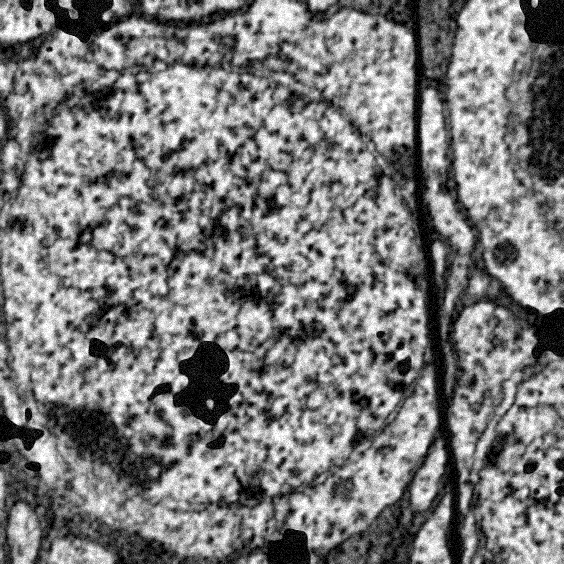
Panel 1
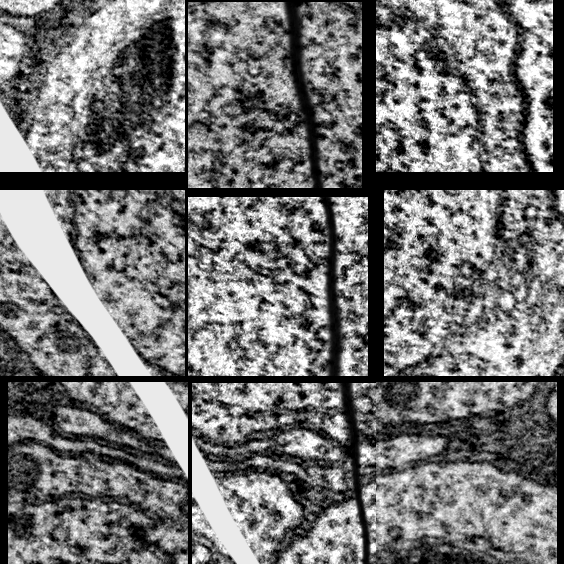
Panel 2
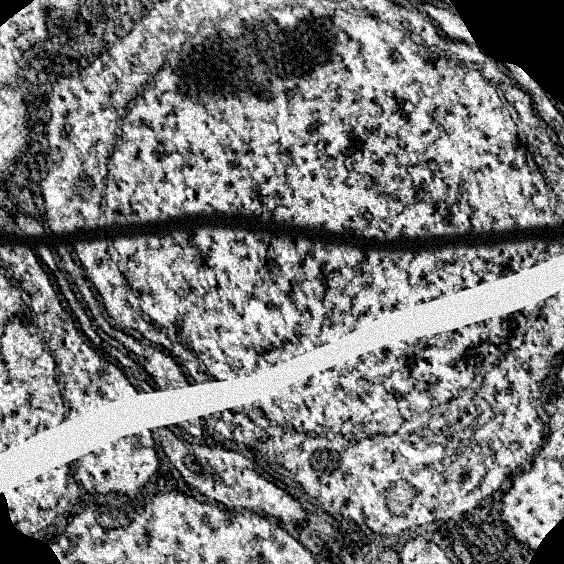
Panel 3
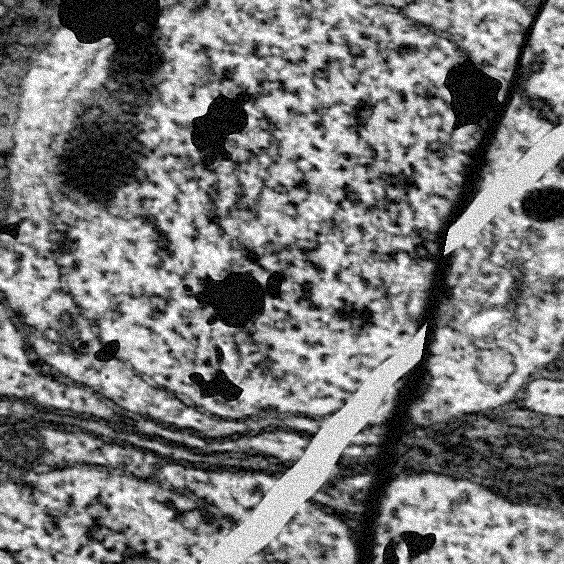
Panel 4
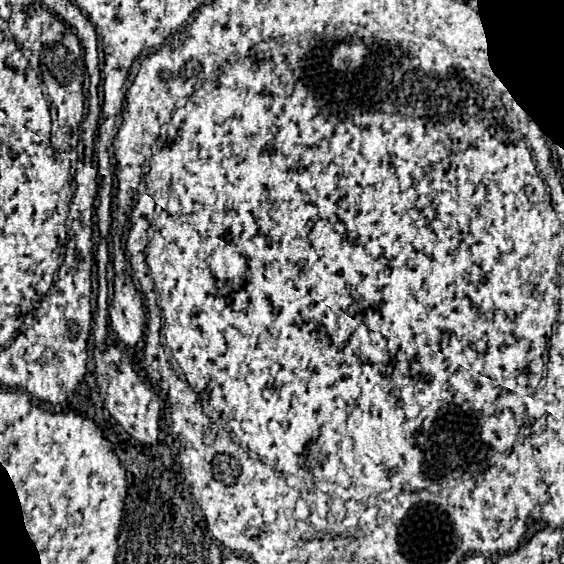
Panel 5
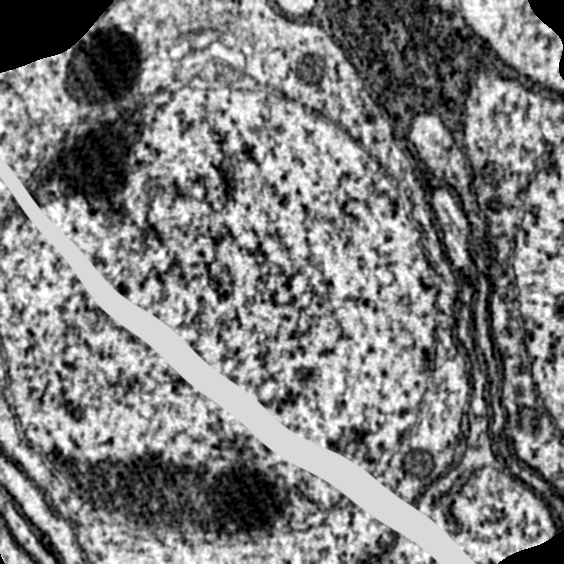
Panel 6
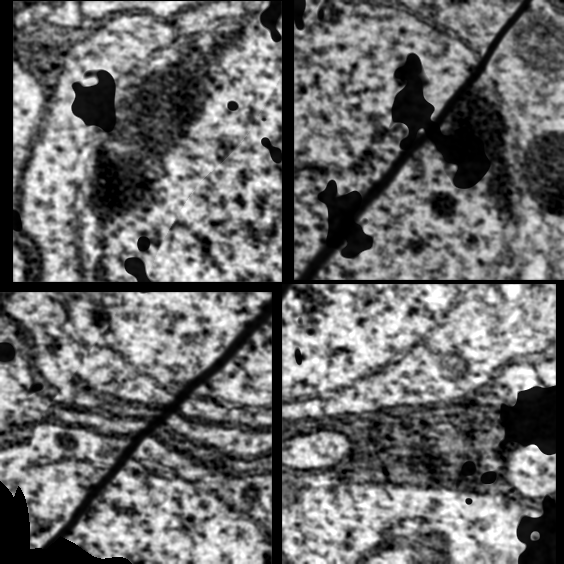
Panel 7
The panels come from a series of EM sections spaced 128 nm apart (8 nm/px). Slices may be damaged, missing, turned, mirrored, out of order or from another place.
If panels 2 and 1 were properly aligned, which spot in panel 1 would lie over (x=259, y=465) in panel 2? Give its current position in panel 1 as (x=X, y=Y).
(x=447, y=331)

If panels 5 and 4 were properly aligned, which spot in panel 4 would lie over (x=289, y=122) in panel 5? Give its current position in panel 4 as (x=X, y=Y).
(x=136, y=228)

